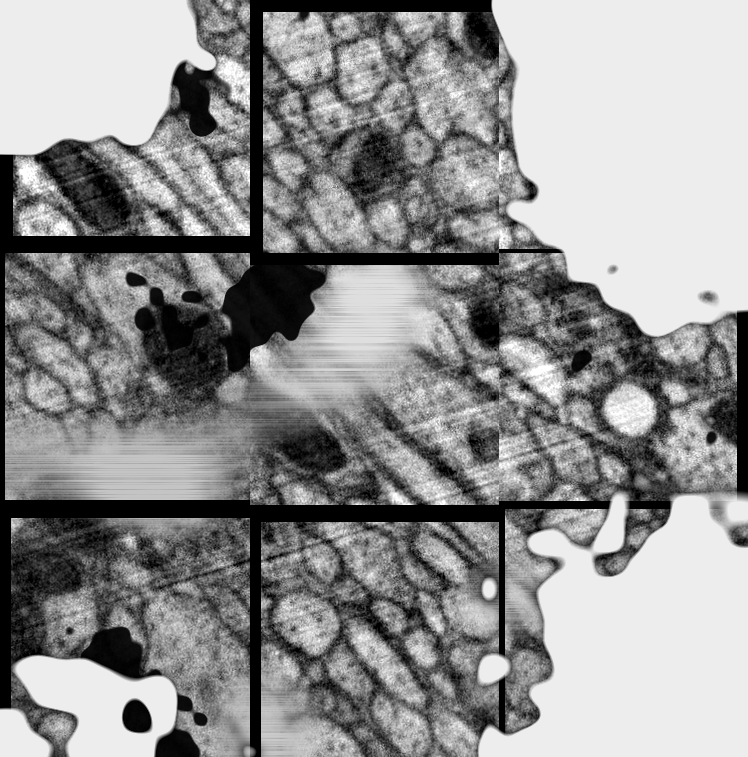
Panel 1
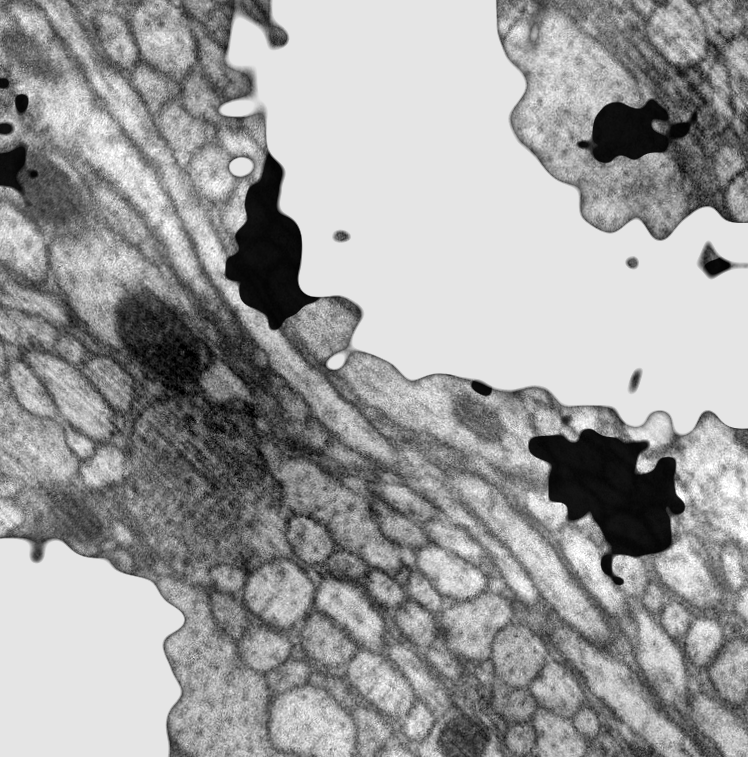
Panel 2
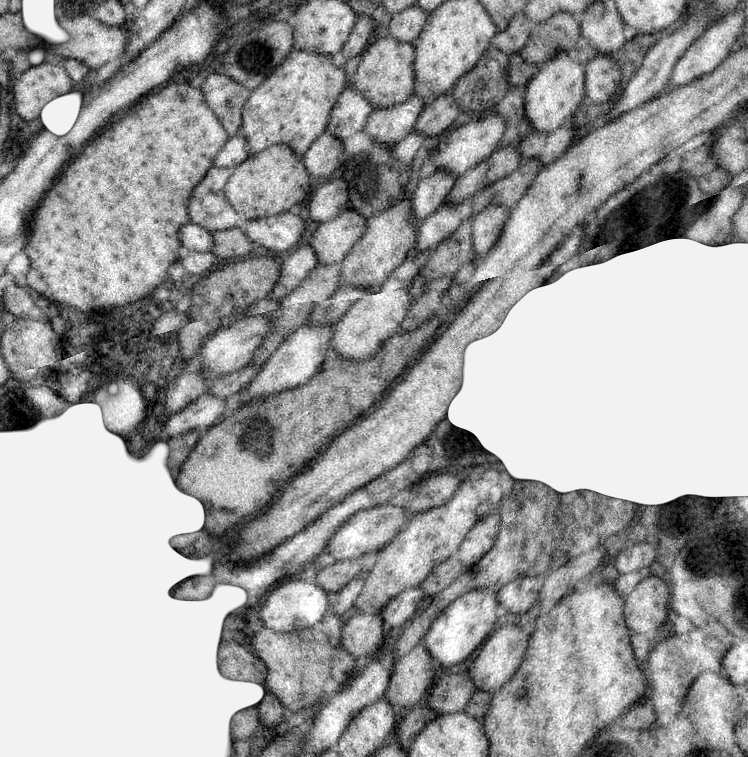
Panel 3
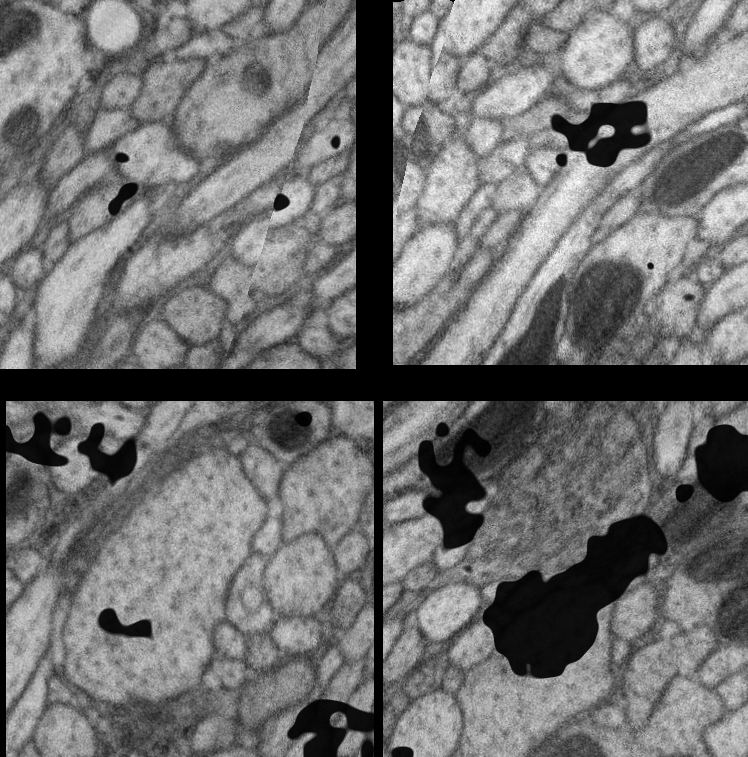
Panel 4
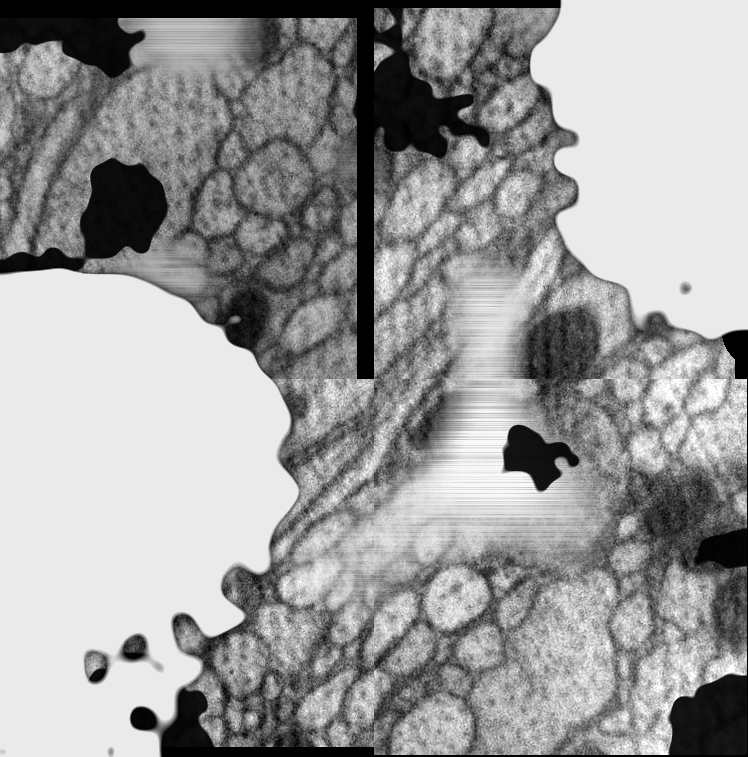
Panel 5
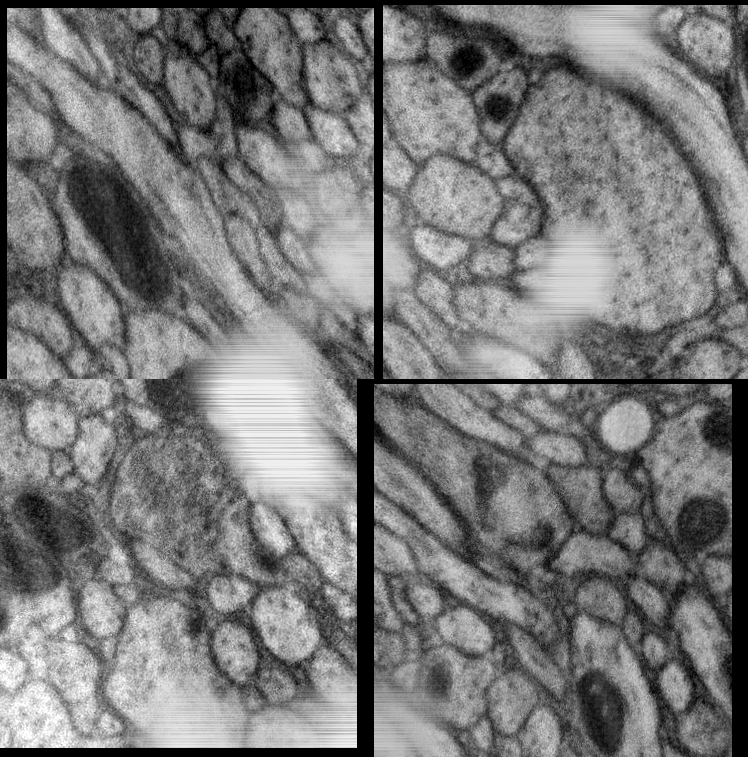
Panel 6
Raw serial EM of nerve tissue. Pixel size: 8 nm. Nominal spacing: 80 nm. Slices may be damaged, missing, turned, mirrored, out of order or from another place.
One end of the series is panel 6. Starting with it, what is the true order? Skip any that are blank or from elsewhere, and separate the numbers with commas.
6, 3, 4, 1, 5, 2

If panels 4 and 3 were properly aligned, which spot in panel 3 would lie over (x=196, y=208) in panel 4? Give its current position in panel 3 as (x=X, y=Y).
(x=223, y=563)

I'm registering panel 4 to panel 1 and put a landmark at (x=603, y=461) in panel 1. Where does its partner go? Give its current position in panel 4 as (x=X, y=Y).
(x=139, y=84)

